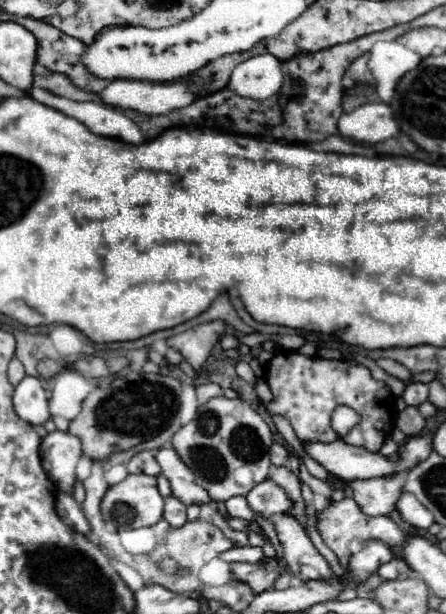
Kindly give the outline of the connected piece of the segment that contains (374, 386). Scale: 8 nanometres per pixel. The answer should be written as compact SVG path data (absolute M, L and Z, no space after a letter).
M282 350L282 352L276 352L274 358L268 362L266 380L274 394L274 400L266 404L266 410L286 416L298 440L302 442L336 440L336 432L330 426L330 414L334 412L336 406L346 404L362 416L362 422L344 436L344 442L352 446L368 448L370 452L378 452L380 446L384 444L388 436L386 420L392 420L386 408L386 400L392 398L392 392L384 382L374 380L366 366L352 364L352 362L340 362L340 360L324 360L318 356L308 358L300 352Z

